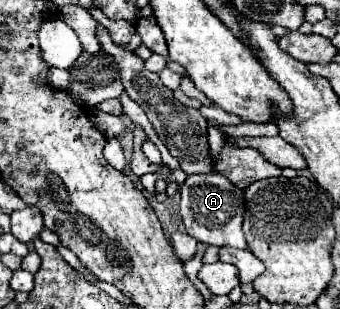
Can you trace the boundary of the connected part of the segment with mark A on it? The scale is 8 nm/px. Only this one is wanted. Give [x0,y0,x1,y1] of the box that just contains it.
[180,174,246,248]

